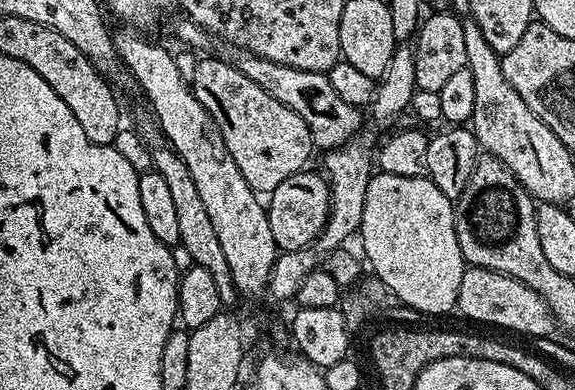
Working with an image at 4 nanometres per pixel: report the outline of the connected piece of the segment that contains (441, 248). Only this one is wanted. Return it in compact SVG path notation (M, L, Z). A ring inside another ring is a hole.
M381 172L375 173L370 179L368 184L368 196L364 196L364 216L362 217L362 229L360 231L360 239L362 238L362 250L361 253L364 255L366 253L365 261L368 263L370 261L370 266L372 269L373 277L378 278L380 281L383 281L384 284L388 286L398 297L399 303L403 306L410 306L414 310L418 311L419 315L426 316L426 314L446 314L449 310L453 311L458 304L458 293L460 292L460 280L464 276L464 272L468 269L466 261L462 259L462 253L460 252L460 240L456 240L456 228L454 227L454 202L448 196L444 196L444 192L440 192L440 188L436 188L436 184L430 179L429 176L423 176L421 178L413 178L412 176L392 176L391 174L384 174Z

